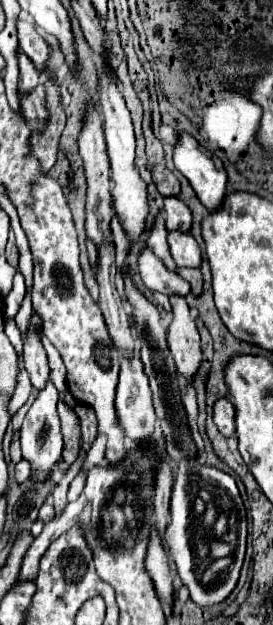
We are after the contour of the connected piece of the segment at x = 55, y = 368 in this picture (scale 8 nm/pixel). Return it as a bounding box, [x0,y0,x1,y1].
[41,333,68,393]

